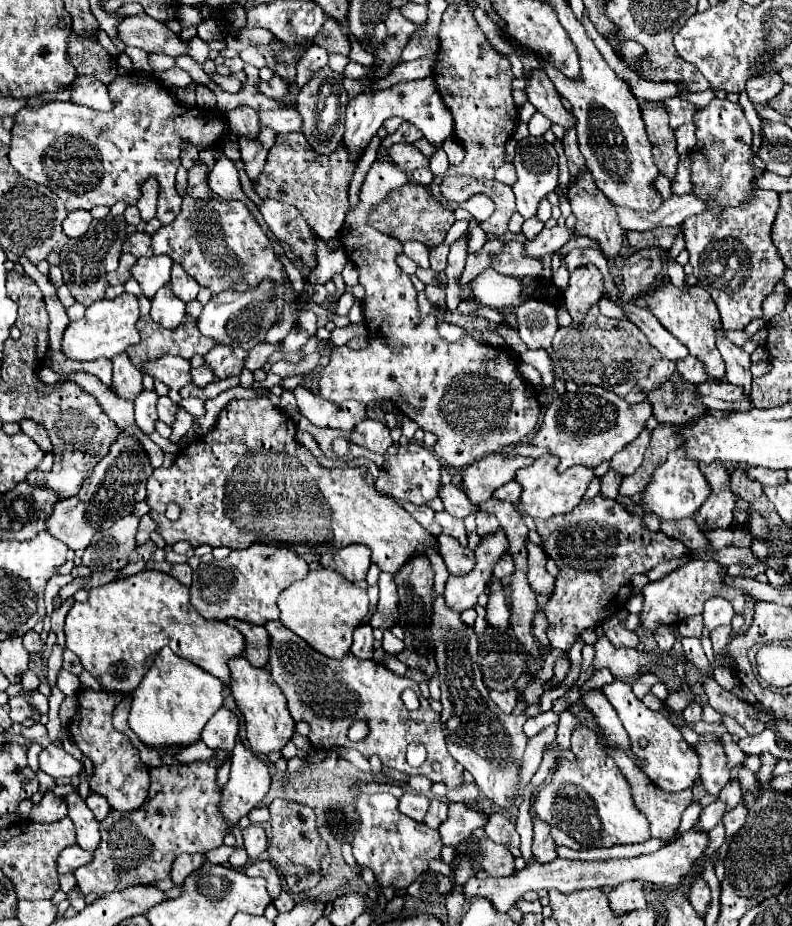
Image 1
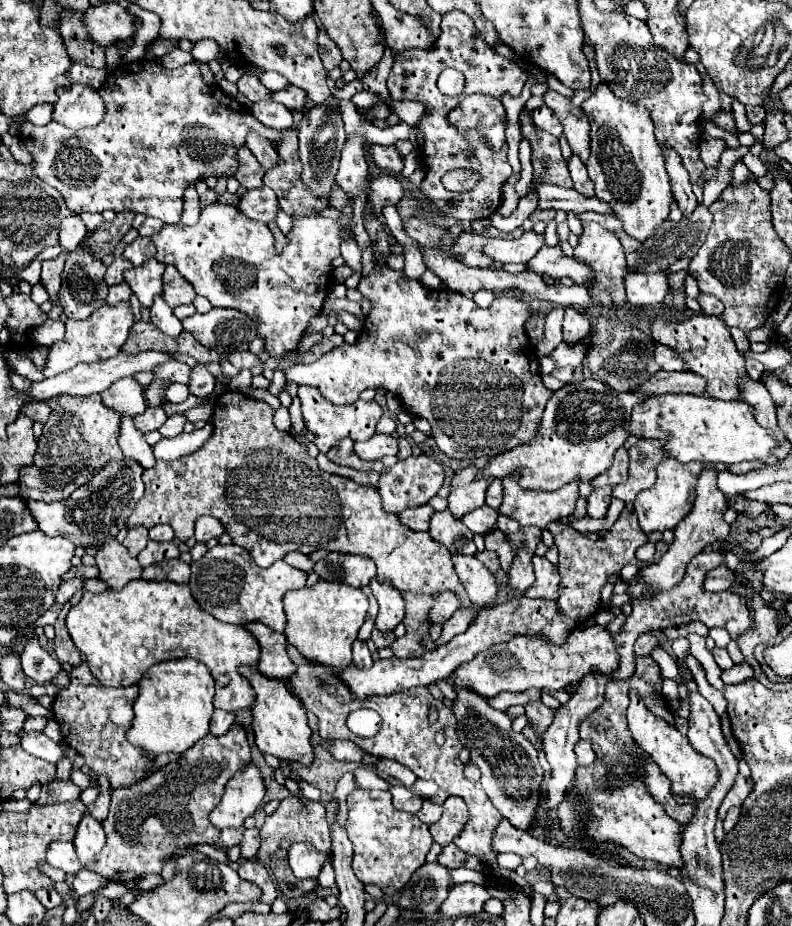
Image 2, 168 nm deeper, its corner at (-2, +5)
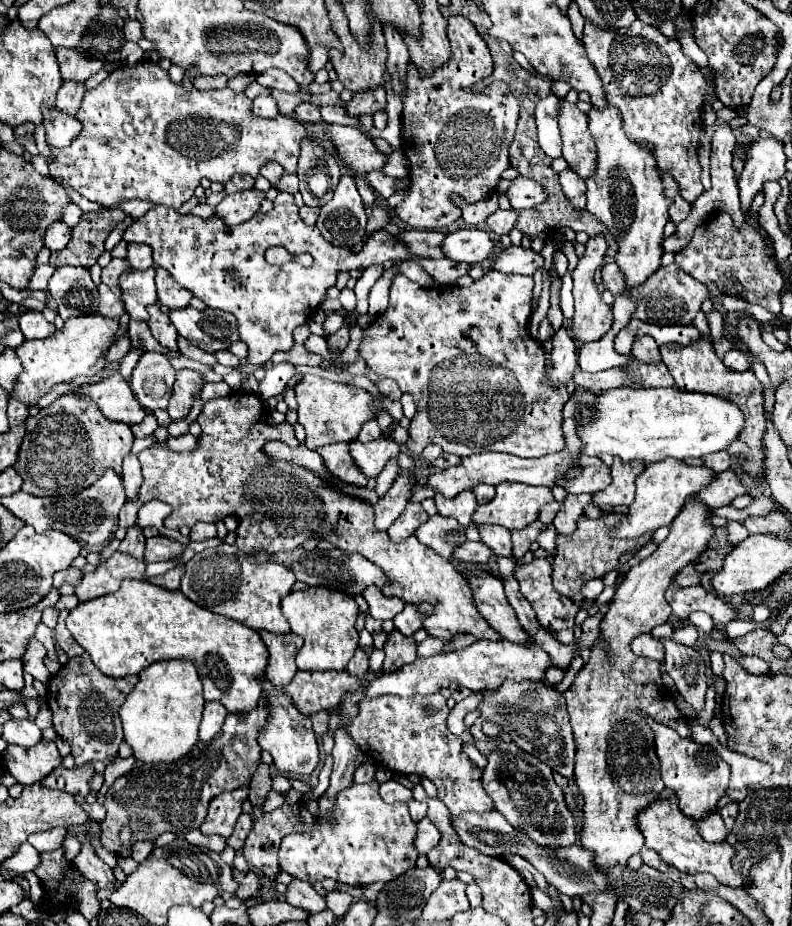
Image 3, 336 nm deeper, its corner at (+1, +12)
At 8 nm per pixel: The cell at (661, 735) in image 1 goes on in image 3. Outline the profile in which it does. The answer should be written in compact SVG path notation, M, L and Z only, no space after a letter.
M648 717L648 725L654 731L654 747L660 759L662 781L668 789L676 793L682 813L692 819L700 819L708 811L716 809L716 803L726 793L728 779L730 779L730 769L716 755L716 749L712 745L700 745L686 737L680 737L674 729L662 723L656 723L652 717Z

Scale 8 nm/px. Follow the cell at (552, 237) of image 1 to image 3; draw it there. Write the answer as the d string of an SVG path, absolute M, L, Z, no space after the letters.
M464 227L452 231L444 243L446 257L454 261L466 261L466 263L480 263L494 257L496 239L480 227Z

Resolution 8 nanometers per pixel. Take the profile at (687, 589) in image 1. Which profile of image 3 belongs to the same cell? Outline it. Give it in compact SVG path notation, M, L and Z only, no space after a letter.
M672 583L668 587L666 601L670 603L674 617L678 617L682 621L688 619L690 613L694 613L694 611L708 613L714 621L714 629L720 631L722 635L726 635L726 625L730 621L738 619L738 611L734 609L732 603L728 603L726 599L722 599L720 595L716 595L712 591L706 591L702 585L680 587L680 585Z

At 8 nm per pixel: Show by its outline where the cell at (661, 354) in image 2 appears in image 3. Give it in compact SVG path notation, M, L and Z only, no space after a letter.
M644 335L640 339L634 341L632 345L632 357L636 357L638 361L662 361L660 357L660 351L656 349L656 341L650 337L650 335Z

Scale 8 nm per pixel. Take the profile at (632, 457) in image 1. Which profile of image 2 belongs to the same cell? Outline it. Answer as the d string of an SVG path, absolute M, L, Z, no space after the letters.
M619 448L615 452L613 464L607 472L603 472L601 476L597 476L591 484L593 488L603 488L603 486L617 486L621 482L627 480L627 466L629 466L629 454L625 448Z

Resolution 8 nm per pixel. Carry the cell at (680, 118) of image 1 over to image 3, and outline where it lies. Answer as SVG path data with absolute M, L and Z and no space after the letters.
M638 19L628 27L628 33L612 33L612 29L608 31L596 29L592 21L586 21L582 43L586 47L588 59L592 61L602 79L608 103L616 105L624 117L626 135L640 145L644 143L652 145L660 171L670 171L680 185L682 197L694 203L696 197L704 193L704 187L700 183L702 165L698 161L698 141L702 131L702 105L704 105L702 97L706 93L706 79L696 67L696 63L686 55L682 55L680 43L676 39L664 37L658 29Z

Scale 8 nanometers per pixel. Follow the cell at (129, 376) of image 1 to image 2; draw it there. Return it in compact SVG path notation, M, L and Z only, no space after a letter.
M133 378L117 380L113 386L101 392L103 406L119 412L121 416L139 416L147 408L143 400L143 386L137 384Z

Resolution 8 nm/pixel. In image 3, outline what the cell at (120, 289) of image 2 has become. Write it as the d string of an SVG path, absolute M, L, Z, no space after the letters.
M104 283L98 285L100 305L98 311L106 317L120 317L124 313L124 305L120 301L120 287L108 287Z

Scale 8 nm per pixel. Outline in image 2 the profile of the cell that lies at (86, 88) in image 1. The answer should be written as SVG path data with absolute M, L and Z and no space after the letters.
M73 84L57 92L59 100L53 106L53 120L69 130L93 128L103 120L103 100L99 92L85 84Z

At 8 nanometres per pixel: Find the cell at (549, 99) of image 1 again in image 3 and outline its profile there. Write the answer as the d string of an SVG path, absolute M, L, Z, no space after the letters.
M560 99L558 105L558 123L562 131L562 157L582 179L588 179L594 173L596 165L596 145L588 131L586 115L570 101Z

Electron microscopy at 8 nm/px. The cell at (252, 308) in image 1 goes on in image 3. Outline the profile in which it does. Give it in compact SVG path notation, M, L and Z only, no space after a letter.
M184 307L170 311L168 317L178 329L178 335L190 339L208 353L228 349L232 343L240 341L236 331L236 317L220 309L206 307L204 311L196 311L192 307Z

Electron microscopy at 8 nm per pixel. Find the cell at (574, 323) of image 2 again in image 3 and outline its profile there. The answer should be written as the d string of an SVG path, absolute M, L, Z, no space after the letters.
M560 327L552 337L552 345L552 369L548 371L548 377L552 385L566 385L578 367L578 347L572 337L572 331L568 327Z

